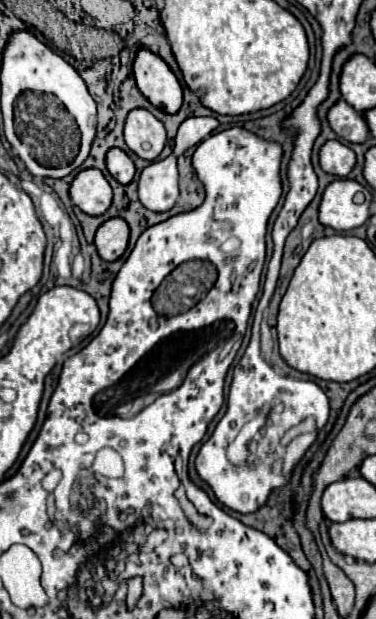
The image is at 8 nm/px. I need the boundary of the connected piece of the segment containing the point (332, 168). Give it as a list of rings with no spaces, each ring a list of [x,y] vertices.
[[[337,140],[325,142],[325,146],[319,152],[321,168],[327,174],[333,174],[333,176],[339,176],[339,178],[345,178],[355,168],[355,162],[357,162],[355,152],[349,146],[337,142]]]

